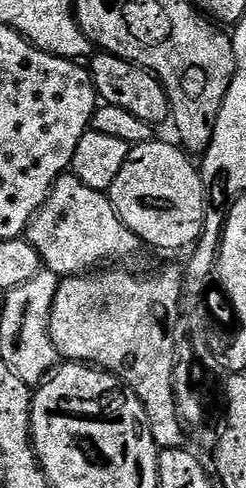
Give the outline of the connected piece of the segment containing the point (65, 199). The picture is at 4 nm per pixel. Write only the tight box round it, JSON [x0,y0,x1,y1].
[26,175,142,279]

